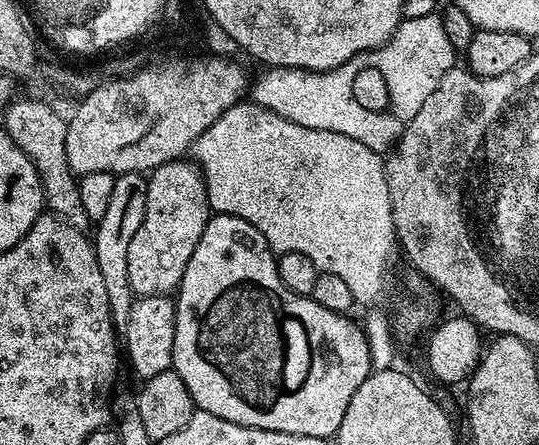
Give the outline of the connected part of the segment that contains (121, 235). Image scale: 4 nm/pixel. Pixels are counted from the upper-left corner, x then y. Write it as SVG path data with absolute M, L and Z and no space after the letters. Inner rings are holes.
M123 172L117 176L115 190L111 190L111 202L107 205L103 218L96 221L97 236L92 237L95 258L99 262L99 271L103 274L103 283L107 290L107 306L111 306L113 326L123 330L131 318L131 306L134 294L131 290L131 278L127 274L127 250L131 238L139 231L143 222L143 210L147 206L147 179L139 172Z

